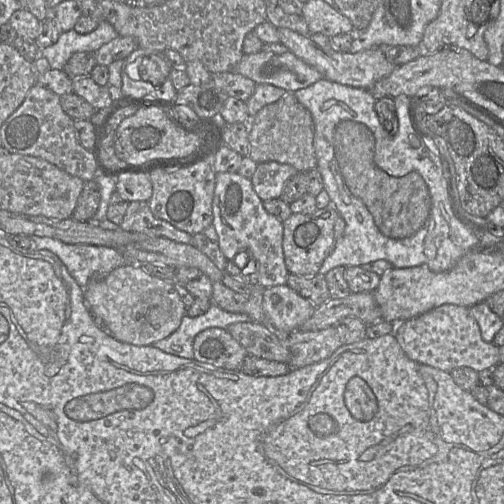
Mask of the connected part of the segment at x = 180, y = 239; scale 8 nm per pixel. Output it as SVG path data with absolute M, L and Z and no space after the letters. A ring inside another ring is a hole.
M146 201L130 202L119 227L123 231L141 233L148 237L165 237L177 243L190 244L192 241L192 235L156 218Z

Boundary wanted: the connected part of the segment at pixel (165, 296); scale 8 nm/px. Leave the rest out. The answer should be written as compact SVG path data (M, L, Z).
M126 264L106 276L93 278L84 289L84 300L96 321L115 339L137 346L147 346L167 338L175 332L186 315L186 306L171 281L147 273L143 264Z

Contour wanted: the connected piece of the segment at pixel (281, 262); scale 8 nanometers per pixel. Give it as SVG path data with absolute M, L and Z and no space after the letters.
M237 172L216 173L212 215L219 248L228 260L232 261L241 251L251 253L256 261L260 287L269 288L287 283L289 271L282 245L283 222L266 211L250 179Z

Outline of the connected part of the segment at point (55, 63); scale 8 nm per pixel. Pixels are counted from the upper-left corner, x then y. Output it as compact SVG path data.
M103 20L88 34L80 34L74 29L61 33L55 44L40 49L39 56L48 60L51 69L63 70L74 53L96 52L117 36L115 28L108 21Z

